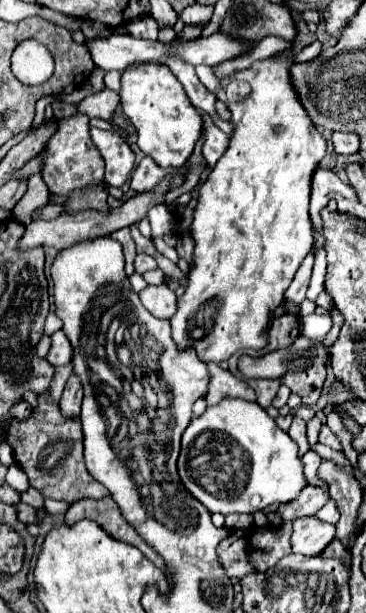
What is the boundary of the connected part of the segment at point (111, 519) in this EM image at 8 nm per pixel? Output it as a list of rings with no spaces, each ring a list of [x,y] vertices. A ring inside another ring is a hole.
[[[104,497],[104,499],[80,499],[80,501],[72,503],[70,509],[66,511],[66,521],[76,523],[80,519],[92,519],[92,521],[100,523],[112,537],[138,547],[156,567],[164,569],[164,561],[160,561],[160,557],[158,557],[158,553],[154,549],[144,545],[140,535],[134,533],[134,529],[124,521],[118,505],[110,497]]]

